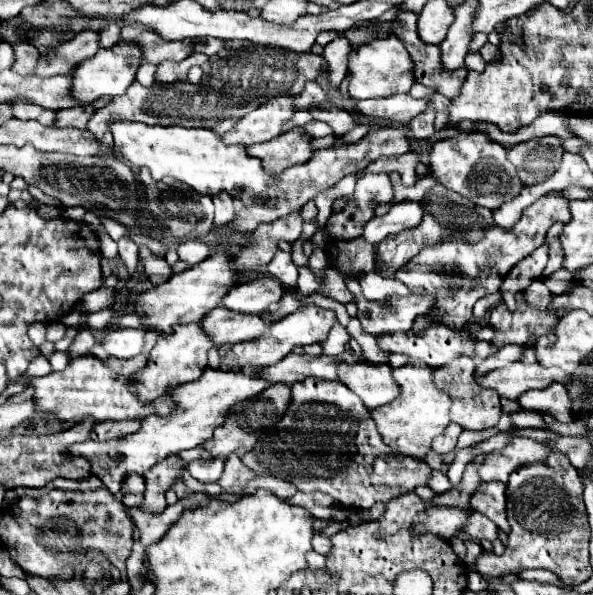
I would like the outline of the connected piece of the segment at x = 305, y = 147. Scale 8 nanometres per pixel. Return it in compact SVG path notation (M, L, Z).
M295 128L285 134L279 134L279 138L273 138L271 142L253 144L247 148L247 152L249 156L263 160L265 170L279 174L289 166L307 162L315 152L311 142L313 138L307 136L303 128Z

